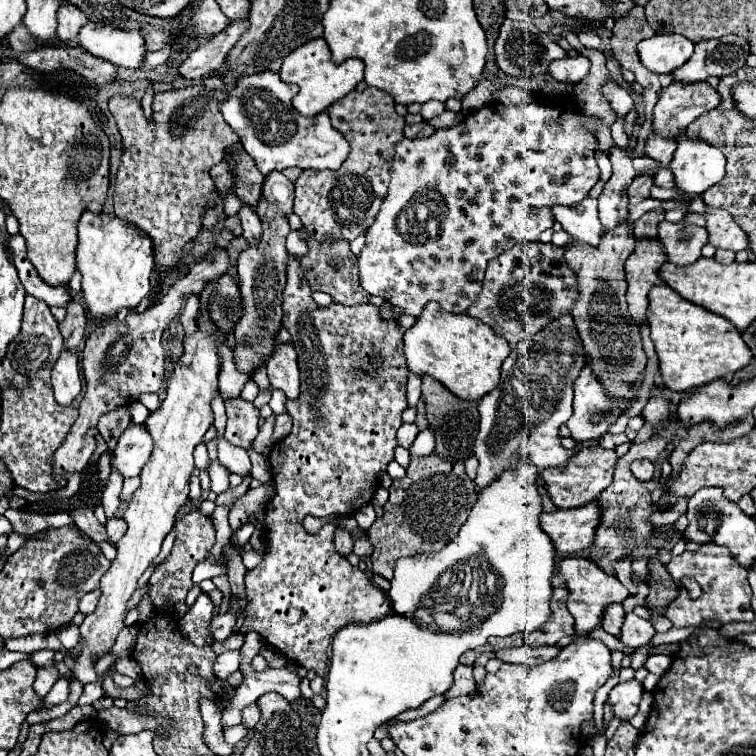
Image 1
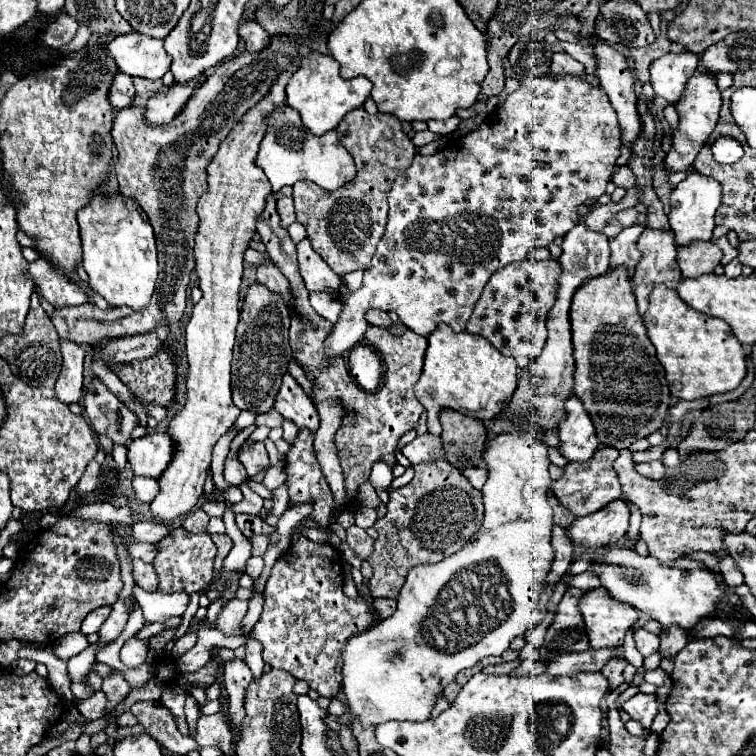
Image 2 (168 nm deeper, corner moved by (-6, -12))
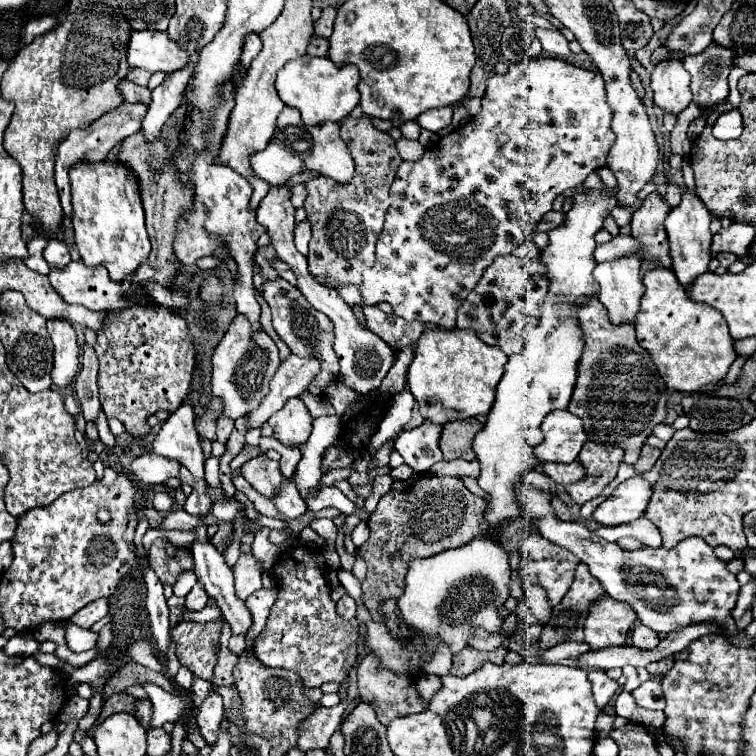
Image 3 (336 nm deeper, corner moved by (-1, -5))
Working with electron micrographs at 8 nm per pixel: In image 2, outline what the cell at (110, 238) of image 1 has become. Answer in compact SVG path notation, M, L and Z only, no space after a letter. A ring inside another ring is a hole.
M97 194L89 206L77 214L81 240L83 240L83 268L89 274L89 288L103 296L109 306L127 306L131 310L143 310L155 290L159 274L155 232L149 218L137 208L135 200L123 196L105 198Z

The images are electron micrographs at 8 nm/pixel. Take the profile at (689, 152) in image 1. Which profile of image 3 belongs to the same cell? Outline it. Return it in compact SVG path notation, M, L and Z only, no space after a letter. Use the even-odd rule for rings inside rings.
M688 191L682 195L682 203L670 211L666 217L666 231L670 237L670 257L672 257L672 271L678 277L680 285L690 287L694 279L708 271L710 265L710 243L712 243L712 231L710 231L712 215L706 209L706 205L700 201L700 197L690 195Z

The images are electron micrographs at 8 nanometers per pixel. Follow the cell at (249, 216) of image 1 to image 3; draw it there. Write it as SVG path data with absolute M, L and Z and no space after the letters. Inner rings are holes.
M284 279L266 281L264 283L264 299L272 309L272 327L276 329L280 339L288 345L288 349L298 357L320 359L320 371L318 371L318 375L314 375L314 379L310 381L306 391L316 397L324 395L326 387L338 379L338 359L332 349L332 341L334 341L332 323L320 311L312 309L312 305L308 305L308 301L304 301L304 295Z

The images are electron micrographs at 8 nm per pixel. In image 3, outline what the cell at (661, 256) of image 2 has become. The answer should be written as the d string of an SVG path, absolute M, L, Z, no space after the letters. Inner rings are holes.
M656 191L650 193L642 205L632 215L632 237L642 243L642 251L638 253L640 259L658 259L662 267L670 267L670 253L668 253L668 235L664 229L664 219L668 217L670 207L662 195Z

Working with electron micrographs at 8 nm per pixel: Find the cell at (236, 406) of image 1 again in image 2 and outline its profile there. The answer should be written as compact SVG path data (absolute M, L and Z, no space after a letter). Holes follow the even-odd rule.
M253 442L253 444L243 444L239 448L239 460L245 466L247 474L253 476L259 470L265 470L269 466L269 456L265 450L263 442Z

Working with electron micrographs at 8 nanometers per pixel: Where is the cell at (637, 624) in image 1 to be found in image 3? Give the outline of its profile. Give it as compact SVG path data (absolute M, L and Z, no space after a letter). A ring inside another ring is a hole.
M636 625L634 631L632 631L632 645L634 647L640 647L640 649L654 649L658 647L660 643L660 637L648 629L646 625Z

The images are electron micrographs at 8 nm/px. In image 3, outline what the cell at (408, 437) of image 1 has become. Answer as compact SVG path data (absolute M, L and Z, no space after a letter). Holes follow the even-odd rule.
M424 421L416 429L402 431L394 447L402 455L406 465L410 465L418 473L426 473L434 463L442 461L442 451L438 447L440 435L442 435L442 425Z

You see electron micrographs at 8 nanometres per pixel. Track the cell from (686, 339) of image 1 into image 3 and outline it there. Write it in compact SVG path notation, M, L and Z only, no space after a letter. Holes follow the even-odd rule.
M668 267L648 271L642 283L646 291L634 323L636 339L650 353L666 385L682 393L692 393L724 379L736 359L734 341L724 317L710 305L688 299L688 293Z

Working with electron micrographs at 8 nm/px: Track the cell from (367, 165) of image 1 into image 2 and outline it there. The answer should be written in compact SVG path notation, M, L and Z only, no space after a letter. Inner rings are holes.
M365 108L351 110L337 126L339 142L355 158L357 176L335 192L319 188L315 182L297 182L293 186L297 222L307 228L307 238L313 250L329 264L335 274L347 274L357 268L367 268L387 224L387 194L395 176L405 170L415 148L403 132L397 116L369 114Z

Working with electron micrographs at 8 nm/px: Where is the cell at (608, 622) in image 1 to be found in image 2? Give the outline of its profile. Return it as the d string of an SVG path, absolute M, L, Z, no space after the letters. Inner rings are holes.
M623 646L613 648L615 656L609 658L609 662L605 664L605 668L601 672L605 672L607 680L609 680L609 688L617 688L619 684L623 684L623 668L627 666L627 658L625 658L625 650Z

